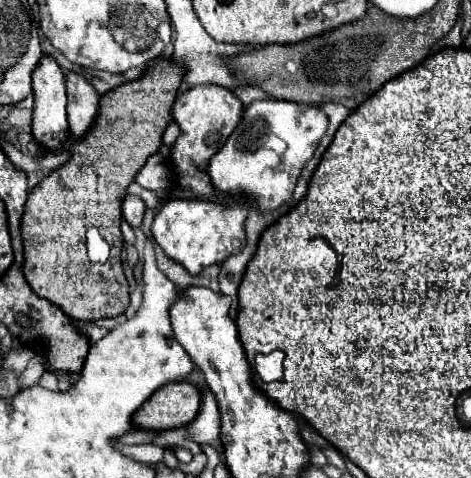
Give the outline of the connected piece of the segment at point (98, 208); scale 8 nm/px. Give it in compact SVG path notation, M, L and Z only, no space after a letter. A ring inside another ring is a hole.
M165 57L161 61L155 61L155 65L149 65L139 79L123 83L105 93L99 103L99 115L95 125L83 139L71 143L71 159L65 163L65 167L49 173L27 197L25 213L21 219L25 279L39 297L51 301L75 321L97 321L103 317L117 317L129 305L129 283L125 279L119 257L123 249L123 235L119 229L121 203L127 195L127 185L135 179L137 171L145 165L147 157L151 157L161 147L163 131L173 121L171 109L177 97L177 89L183 81L183 73L185 69L179 63L175 65L169 57ZM91 227L97 227L111 247L109 261L103 265L91 263L87 257L85 233Z

